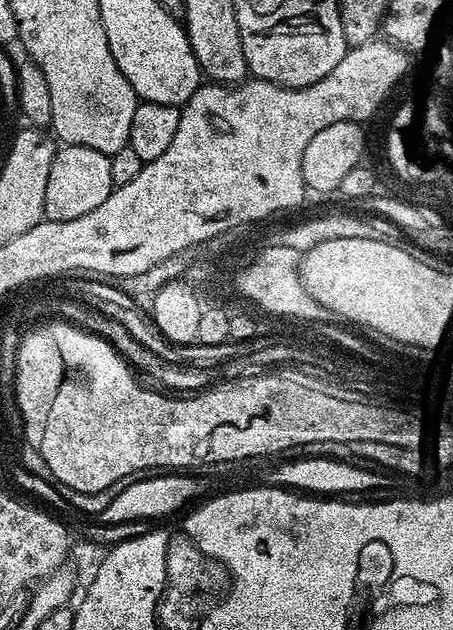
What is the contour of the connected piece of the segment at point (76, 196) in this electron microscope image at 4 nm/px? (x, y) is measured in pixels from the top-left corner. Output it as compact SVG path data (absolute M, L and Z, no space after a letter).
M63 145L56 148L55 158L49 167L49 183L45 183L44 218L48 221L81 219L81 215L93 211L93 207L98 207L100 203L105 203L113 188L110 162L108 154L93 151L93 147Z

